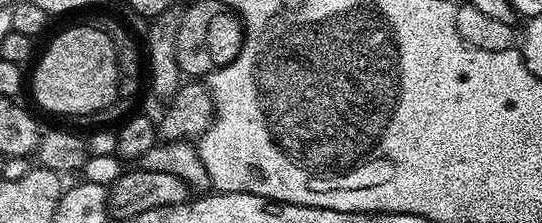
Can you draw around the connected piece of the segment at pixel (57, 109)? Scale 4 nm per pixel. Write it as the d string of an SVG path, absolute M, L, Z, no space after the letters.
M81 23L64 33L59 33L47 45L39 66L35 69L35 101L47 113L60 113L63 117L87 117L116 104L111 97L115 93L115 61L111 61L111 45L103 33L91 33L91 23Z

